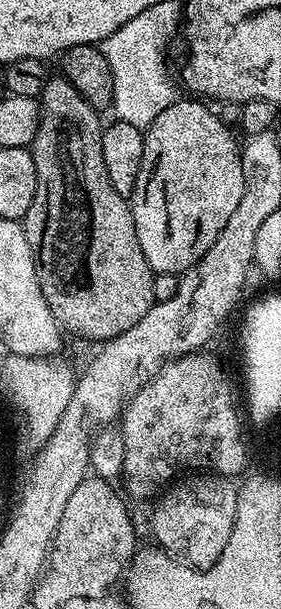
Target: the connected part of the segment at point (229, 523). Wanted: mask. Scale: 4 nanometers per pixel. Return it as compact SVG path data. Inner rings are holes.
M219 476L217 479L196 479L196 483L188 483L188 487L172 491L172 495L164 491L155 500L156 508L152 511L152 535L157 539L153 540L174 561L192 567L195 571L210 569L218 561L218 557L222 557L226 541L230 541L230 529L234 529L234 509L238 505L237 490L237 484L233 480Z

